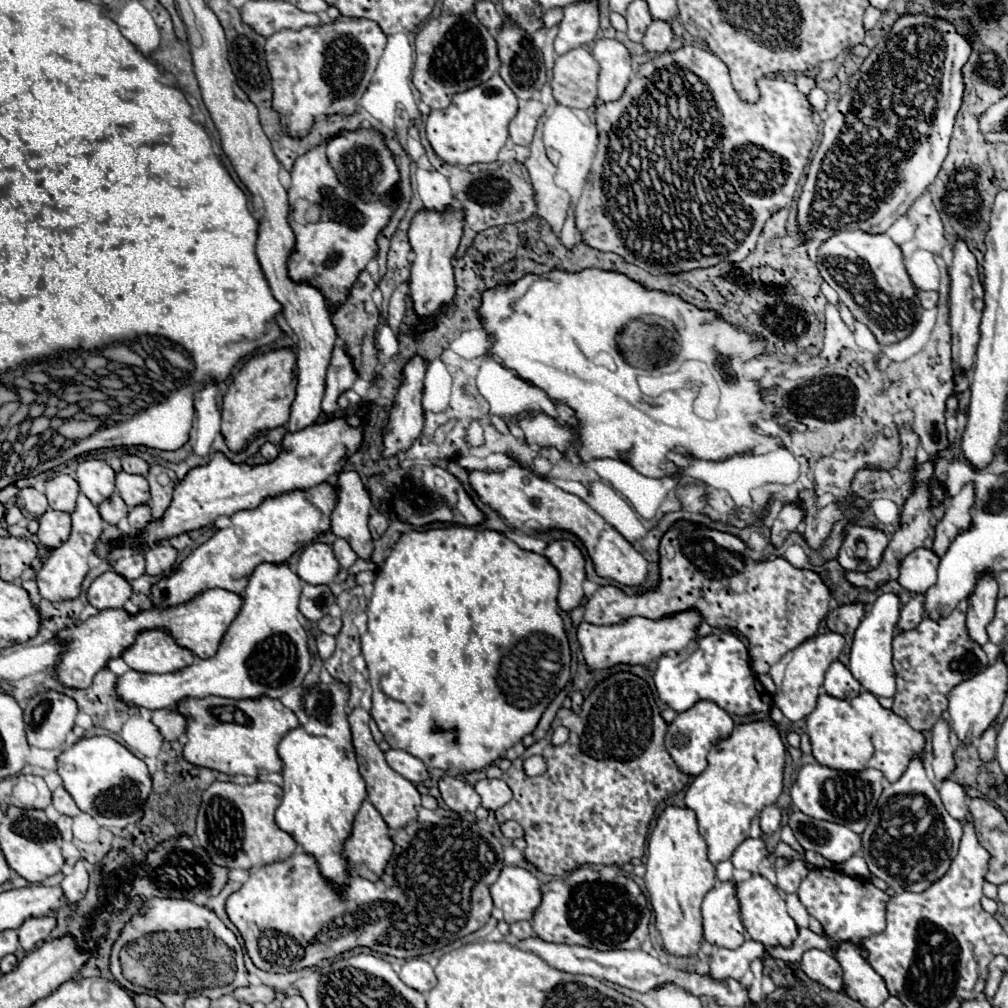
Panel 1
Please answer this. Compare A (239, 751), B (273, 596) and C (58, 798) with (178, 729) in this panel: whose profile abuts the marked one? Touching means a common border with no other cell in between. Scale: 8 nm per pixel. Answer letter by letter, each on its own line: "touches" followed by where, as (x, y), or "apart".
A: touches (185, 719)
B: touches (163, 707)
C: apart

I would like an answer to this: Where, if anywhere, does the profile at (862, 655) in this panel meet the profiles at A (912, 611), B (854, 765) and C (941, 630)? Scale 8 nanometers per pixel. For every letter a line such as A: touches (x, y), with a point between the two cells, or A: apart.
A: touches (898, 618)
B: touches (870, 692)
C: touches (893, 666)

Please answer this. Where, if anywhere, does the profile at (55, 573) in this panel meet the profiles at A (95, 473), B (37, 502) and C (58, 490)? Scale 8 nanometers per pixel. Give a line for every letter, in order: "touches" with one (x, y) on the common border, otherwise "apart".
A: touches (89, 499)
B: apart
C: touches (75, 504)

